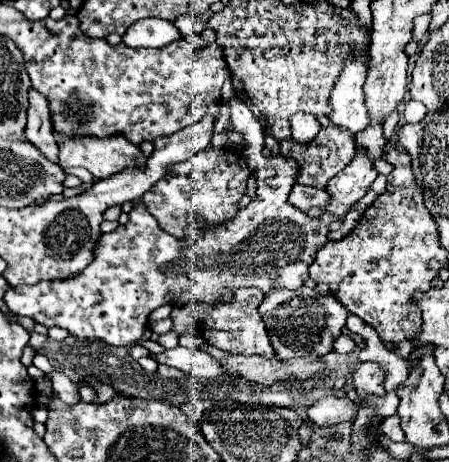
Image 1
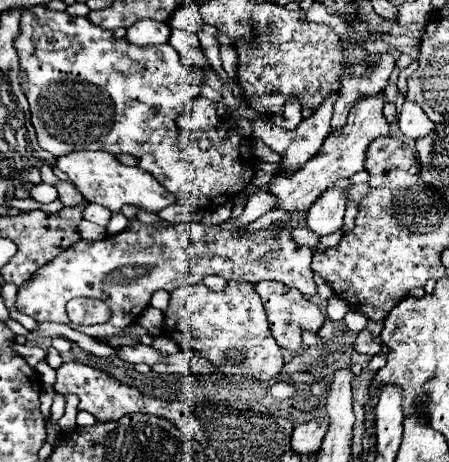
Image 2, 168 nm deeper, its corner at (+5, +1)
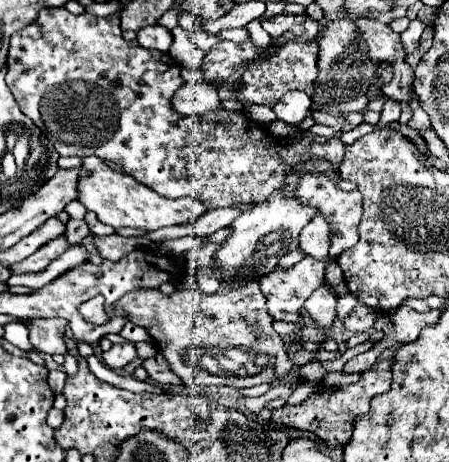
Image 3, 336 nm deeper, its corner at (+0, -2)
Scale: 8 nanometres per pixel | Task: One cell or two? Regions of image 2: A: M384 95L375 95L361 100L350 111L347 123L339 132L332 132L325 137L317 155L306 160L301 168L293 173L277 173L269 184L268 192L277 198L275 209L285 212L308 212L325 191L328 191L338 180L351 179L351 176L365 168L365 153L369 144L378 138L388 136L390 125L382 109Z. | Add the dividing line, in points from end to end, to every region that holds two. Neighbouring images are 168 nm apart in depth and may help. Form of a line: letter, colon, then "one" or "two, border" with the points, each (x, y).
A: one

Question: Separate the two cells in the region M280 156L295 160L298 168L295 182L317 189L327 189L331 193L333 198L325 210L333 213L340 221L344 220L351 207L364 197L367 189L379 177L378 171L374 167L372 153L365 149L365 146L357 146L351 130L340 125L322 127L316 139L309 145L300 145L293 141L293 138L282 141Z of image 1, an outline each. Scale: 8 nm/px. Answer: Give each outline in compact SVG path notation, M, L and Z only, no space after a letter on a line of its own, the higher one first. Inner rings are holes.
M340 125L322 127L321 132L309 145L300 145L293 138L286 139L280 144L280 156L295 160L298 174L295 174L295 182L308 185L317 189L327 189L329 181L342 169L349 165L351 158L356 153L355 136L348 128Z
M356 146L354 158L349 165L329 181L327 190L333 196L325 210L344 220L351 207L361 200L367 189L376 180L378 171L374 167L372 153L365 146Z

